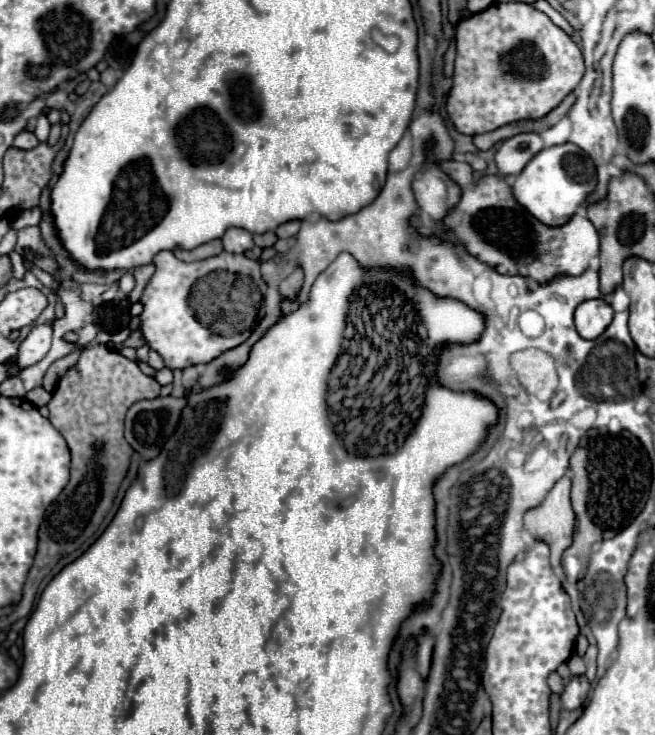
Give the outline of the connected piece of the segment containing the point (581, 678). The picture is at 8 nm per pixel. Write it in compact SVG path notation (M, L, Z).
M576 675L576 677L572 677L572 679L566 683L566 687L564 687L562 695L560 695L564 709L566 709L566 711L572 711L572 709L580 707L580 705L584 703L584 699L588 697L588 691L590 691L590 681L588 681L586 675Z

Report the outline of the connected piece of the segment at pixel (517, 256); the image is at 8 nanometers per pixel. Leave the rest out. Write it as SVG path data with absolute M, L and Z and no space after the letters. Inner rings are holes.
M454 159L442 161L440 167L462 187L462 199L444 219L444 223L456 233L456 239L464 243L468 251L482 263L494 265L494 269L506 275L518 273L538 283L546 283L558 273L584 273L590 259L598 255L598 231L582 213L572 215L572 219L562 227L546 227L516 203L512 189L504 179L486 175L474 183L472 167ZM468 183L474 183L474 189L468 189Z

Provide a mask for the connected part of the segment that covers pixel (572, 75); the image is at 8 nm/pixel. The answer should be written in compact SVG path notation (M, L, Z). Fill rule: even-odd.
M492 3L456 27L454 85L446 109L460 133L488 133L514 121L544 117L578 87L582 77L580 47L548 15L528 3ZM518 51L526 51L526 57L514 57Z

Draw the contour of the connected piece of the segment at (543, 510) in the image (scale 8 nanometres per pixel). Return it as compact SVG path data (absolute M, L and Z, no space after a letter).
M568 475L556 481L556 485L548 491L538 507L532 507L524 513L524 527L532 533L532 537L548 543L552 569L562 577L560 557L570 547L574 531L574 511L570 505Z

